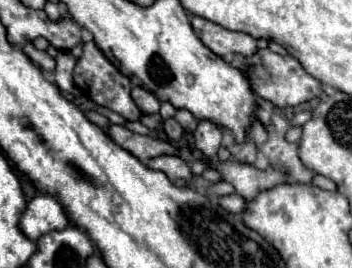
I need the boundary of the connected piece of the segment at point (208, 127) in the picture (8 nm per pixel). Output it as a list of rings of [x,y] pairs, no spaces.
[[[199,120],[197,130],[195,130],[195,144],[197,150],[203,152],[203,156],[207,158],[215,158],[217,150],[221,148],[221,138],[223,138],[223,130],[211,122],[211,120]]]

